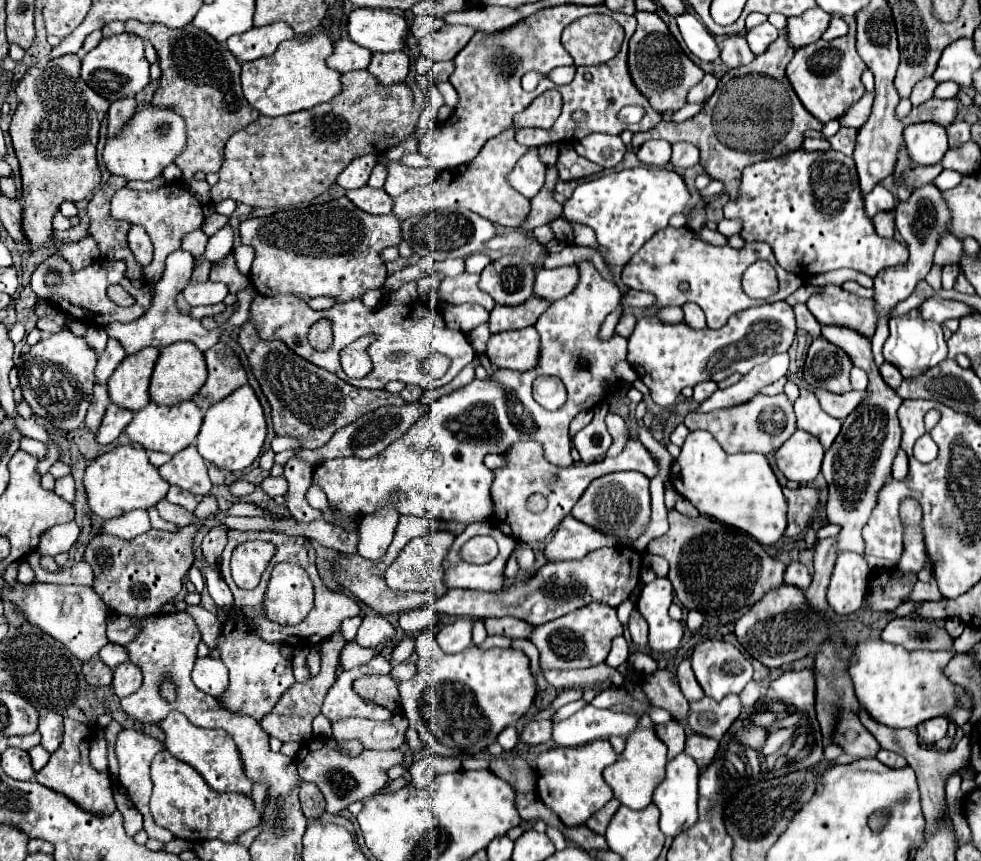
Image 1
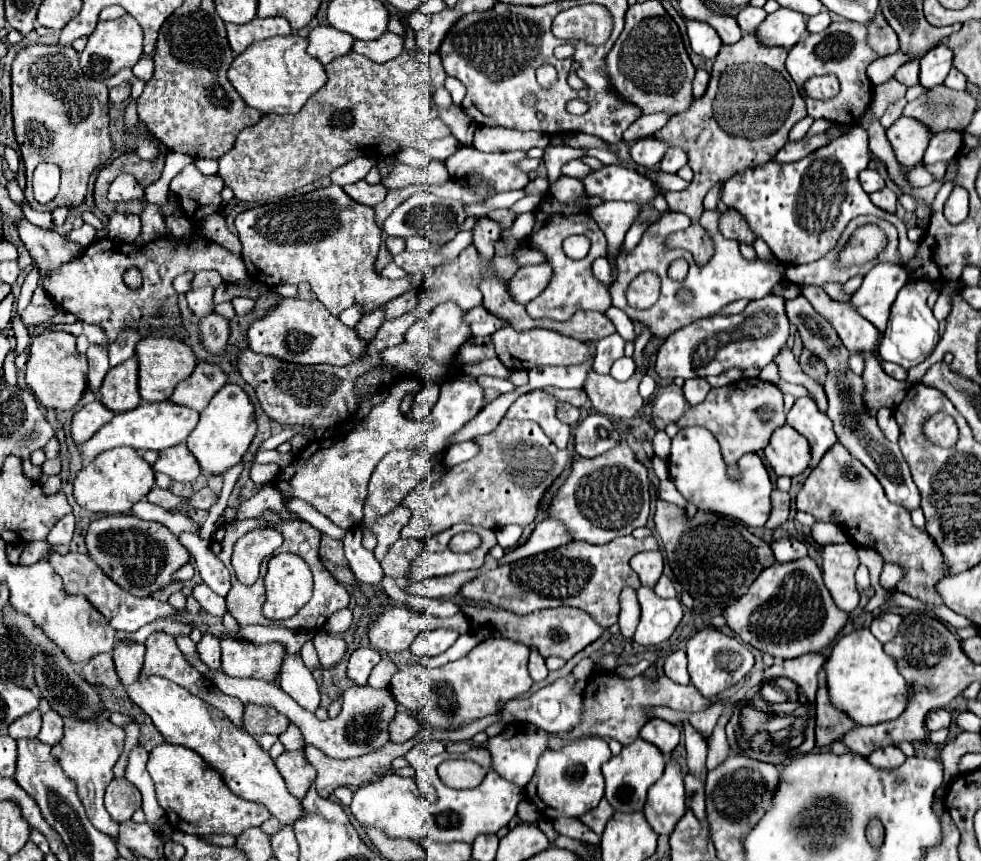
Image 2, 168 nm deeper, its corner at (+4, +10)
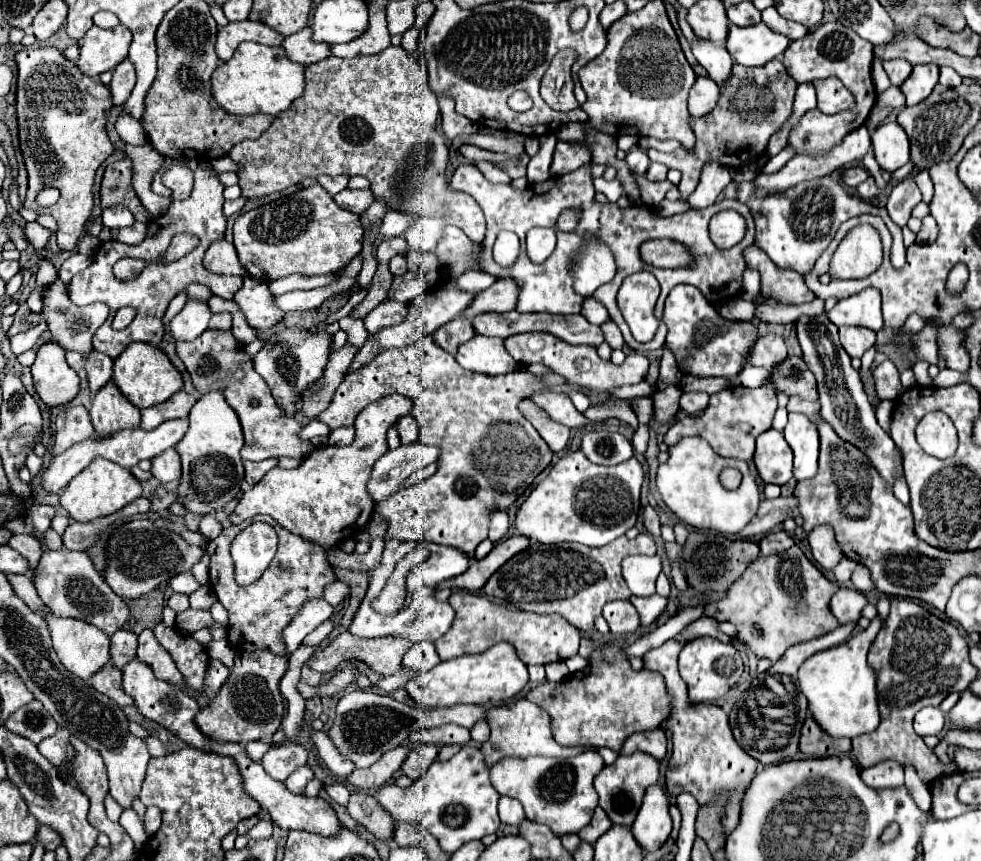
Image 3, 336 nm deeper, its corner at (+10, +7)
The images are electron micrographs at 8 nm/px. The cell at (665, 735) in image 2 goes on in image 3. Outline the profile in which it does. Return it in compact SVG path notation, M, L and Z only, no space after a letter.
M662 729L634 733L624 741L620 755L632 755L636 751L642 751L660 761L666 755L666 745L668 745L668 741L666 741L666 735Z

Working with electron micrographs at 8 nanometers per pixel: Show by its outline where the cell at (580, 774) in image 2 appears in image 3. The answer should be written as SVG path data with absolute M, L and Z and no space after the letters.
M584 751L576 757L526 757L500 759L490 767L490 779L500 795L516 797L524 805L526 819L544 823L552 829L556 837L578 833L586 827L598 805L598 795L592 787L594 777L604 767L598 751Z

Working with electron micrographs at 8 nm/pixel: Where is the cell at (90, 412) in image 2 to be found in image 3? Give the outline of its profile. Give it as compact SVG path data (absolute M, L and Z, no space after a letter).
M66 407L56 415L54 445L50 453L60 455L68 447L88 439L90 435L94 435L94 427L90 423L88 409L86 407Z

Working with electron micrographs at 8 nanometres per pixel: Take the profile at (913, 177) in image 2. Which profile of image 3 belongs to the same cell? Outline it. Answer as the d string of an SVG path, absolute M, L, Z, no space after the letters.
M906 177L892 189L888 203L886 203L886 211L898 227L904 227L912 215L912 209L920 201L922 201L922 195L920 195L918 185L910 177Z

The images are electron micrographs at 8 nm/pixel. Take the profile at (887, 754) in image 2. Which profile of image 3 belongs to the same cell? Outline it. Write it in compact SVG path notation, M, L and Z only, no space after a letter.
M878 763L870 769L862 769L862 781L874 789L896 789L904 785L904 767L898 763Z

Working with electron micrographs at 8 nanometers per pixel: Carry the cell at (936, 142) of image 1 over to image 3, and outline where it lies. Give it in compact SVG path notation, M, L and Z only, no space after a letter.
M884 123L872 133L872 151L886 171L896 171L910 161L910 143L898 123Z

